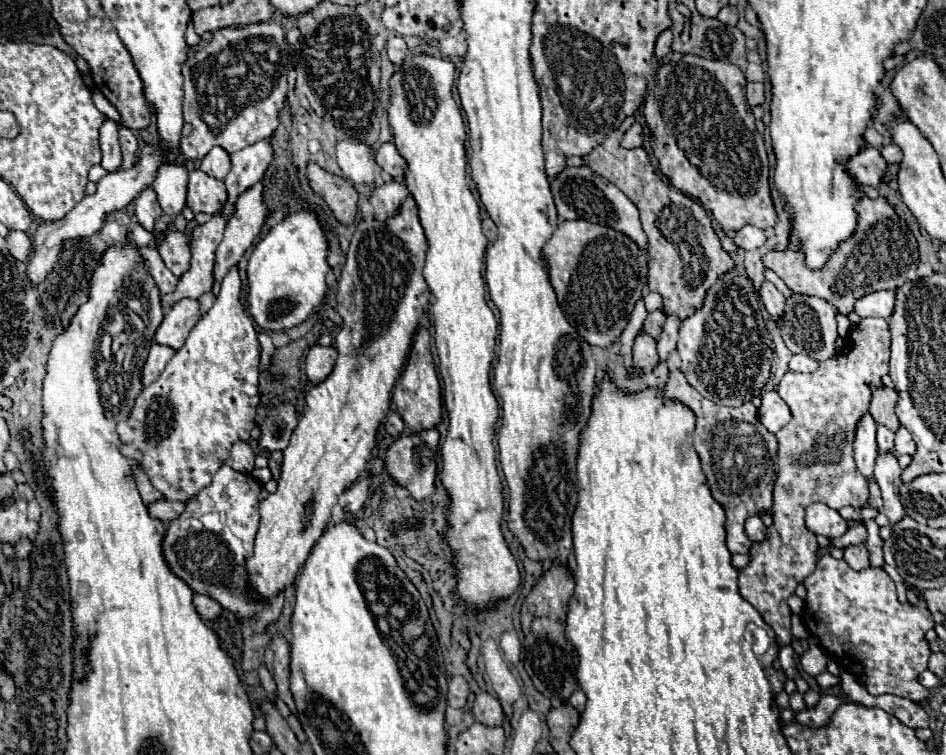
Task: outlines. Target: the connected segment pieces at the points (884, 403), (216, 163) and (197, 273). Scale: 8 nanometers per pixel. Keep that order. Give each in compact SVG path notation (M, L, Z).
M878 389L878 393L874 393L874 401L870 403L870 415L874 417L874 421L878 425L888 427L890 431L896 431L900 427L898 417L894 415L894 405L896 405L898 393L894 389Z
M214 147L200 163L200 169L214 179L224 179L230 171L230 157L222 147Z
M214 213L208 223L198 225L192 231L190 271L180 277L180 283L172 295L162 295L164 307L170 307L184 297L198 299L202 293L212 289L216 247L222 241L224 227L226 227L226 217L222 213Z

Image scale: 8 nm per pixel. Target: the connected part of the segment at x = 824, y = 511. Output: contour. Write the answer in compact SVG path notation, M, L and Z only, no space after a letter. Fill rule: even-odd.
M812 503L806 509L806 527L816 535L834 539L834 537L842 537L846 533L848 523L836 509L830 509L824 503Z

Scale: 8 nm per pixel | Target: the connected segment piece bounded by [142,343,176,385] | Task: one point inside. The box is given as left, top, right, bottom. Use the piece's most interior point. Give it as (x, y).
(159, 354)

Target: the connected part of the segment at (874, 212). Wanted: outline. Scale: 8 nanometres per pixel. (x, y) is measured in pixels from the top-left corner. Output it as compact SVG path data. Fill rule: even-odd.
M880 195L878 199L862 197L856 205L858 209L858 227L854 235L844 241L830 261L820 271L806 269L802 253L796 247L786 251L770 251L764 255L764 263L772 269L794 293L814 295L832 303L840 313L848 315L856 299L882 289L898 289L908 281L916 281L918 267L918 245L908 229L908 225L896 215L892 205Z

